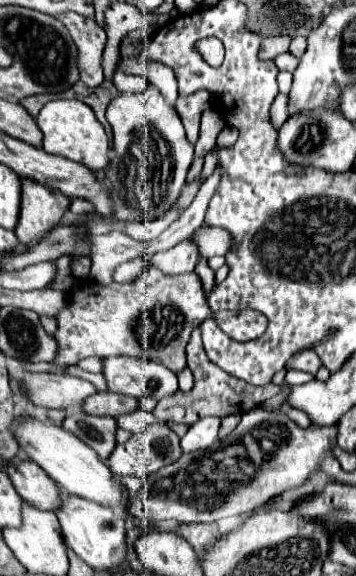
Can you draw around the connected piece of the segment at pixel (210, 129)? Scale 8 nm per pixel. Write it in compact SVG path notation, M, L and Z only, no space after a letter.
M207 108L203 112L201 132L199 132L199 140L195 144L195 156L205 156L215 146L215 140L219 136L219 132L223 130L223 126L225 126L225 120L215 108Z

